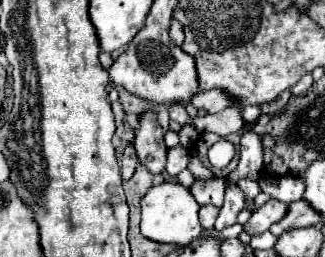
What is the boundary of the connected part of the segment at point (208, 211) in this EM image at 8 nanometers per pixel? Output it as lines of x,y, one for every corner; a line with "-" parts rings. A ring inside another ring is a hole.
213,205
201,206
201,210
199,210
199,222
201,222
203,230
207,230
207,232
213,230
213,217
217,217
218,213
219,208

